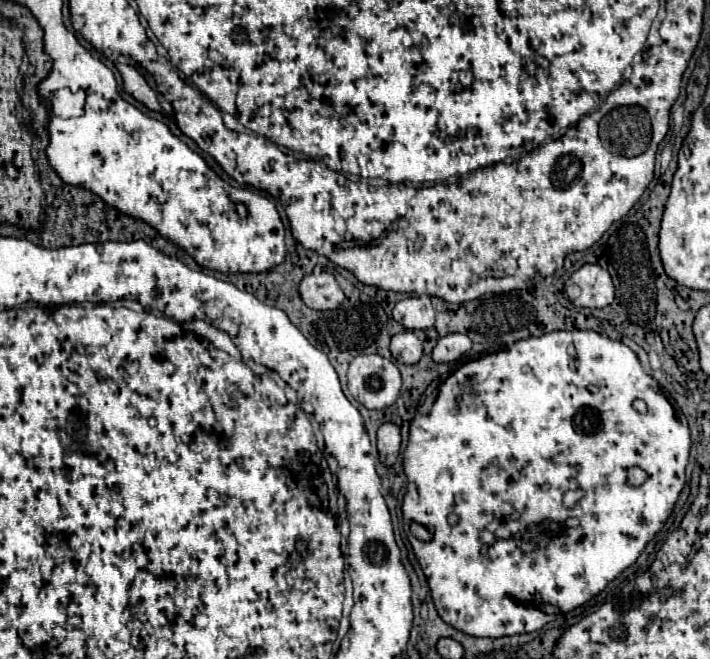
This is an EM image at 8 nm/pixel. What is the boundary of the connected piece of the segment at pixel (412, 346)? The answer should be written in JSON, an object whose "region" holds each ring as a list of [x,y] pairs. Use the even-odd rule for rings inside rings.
{"region":[[[407,330],[391,338],[391,354],[399,364],[417,364],[423,356],[423,344],[413,332]]]}

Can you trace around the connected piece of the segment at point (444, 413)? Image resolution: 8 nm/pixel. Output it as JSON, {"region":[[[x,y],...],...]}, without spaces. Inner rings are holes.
{"region":[[[573,330],[573,332],[551,332],[551,334],[543,334],[539,338],[527,338],[527,340],[519,340],[515,342],[511,348],[495,352],[495,354],[487,354],[479,360],[471,360],[457,372],[453,372],[445,382],[441,383],[437,390],[437,399],[431,408],[429,416],[421,416],[417,414],[410,422],[409,427],[409,444],[407,450],[403,452],[403,470],[407,476],[407,492],[403,498],[403,520],[405,520],[405,530],[409,534],[409,524],[417,522],[421,526],[425,526],[433,538],[431,542],[423,542],[417,540],[413,536],[409,536],[409,542],[415,550],[417,562],[423,570],[423,574],[427,576],[429,588],[431,588],[431,596],[433,602],[437,606],[439,616],[451,624],[453,628],[457,628],[463,634],[475,636],[475,638],[501,638],[501,636],[513,636],[513,634],[523,634],[523,632],[533,632],[539,630],[543,624],[547,624],[549,620],[553,620],[553,616],[545,614],[545,604],[553,604],[557,608],[561,608],[563,612],[569,612],[573,608],[583,606],[585,602],[589,602],[595,594],[599,594],[619,572],[623,572],[625,568],[629,568],[637,556],[643,552],[643,548],[647,546],[647,542],[663,528],[665,520],[669,518],[679,492],[683,490],[683,480],[681,476],[659,476],[659,474],[649,474],[649,480],[639,486],[639,488],[631,488],[627,486],[627,478],[625,472],[631,466],[639,466],[643,470],[647,470],[647,448],[651,444],[659,444],[661,436],[665,432],[669,432],[671,426],[677,426],[677,416],[673,406],[669,404],[669,400],[661,394],[661,388],[657,384],[657,380],[653,380],[651,376],[647,376],[635,356],[633,350],[629,350],[625,344],[609,340],[607,336],[601,336],[597,332],[583,332],[583,330]],[[575,346],[575,362],[569,366],[569,352],[567,348]],[[589,386],[597,386],[597,392],[591,392]],[[633,400],[643,400],[647,404],[647,414],[639,414],[633,408]],[[575,488],[583,488],[587,492],[587,496],[577,504],[577,508],[565,508],[561,504],[563,492],[567,490],[575,490]],[[545,518],[579,518],[585,525],[579,525],[576,528],[570,528],[562,536],[554,537],[542,547],[542,551],[538,552],[538,546],[531,552],[523,551],[519,544],[499,544],[497,540],[507,540],[507,538],[497,538],[495,534],[491,534],[485,526],[495,524],[501,526],[503,530],[509,530],[511,534],[525,530],[529,524],[533,522],[541,522]],[[479,540],[495,540],[487,552],[481,552],[481,542]]]}

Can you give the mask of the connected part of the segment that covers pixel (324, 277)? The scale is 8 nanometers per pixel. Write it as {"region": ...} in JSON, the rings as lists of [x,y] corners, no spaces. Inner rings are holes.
{"region":[[[329,272],[305,276],[299,284],[299,294],[311,310],[333,310],[343,302],[343,292]]]}

